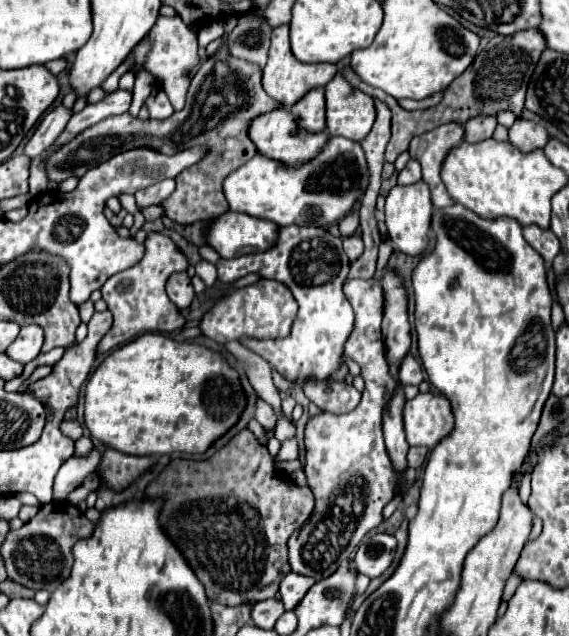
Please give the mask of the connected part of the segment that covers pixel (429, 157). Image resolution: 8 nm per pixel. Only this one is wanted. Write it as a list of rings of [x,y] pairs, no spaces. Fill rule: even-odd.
[[[448,123],[414,137],[410,143],[410,157],[416,159],[422,167],[422,181],[430,187],[434,207],[454,205],[440,179],[440,169],[448,151],[454,149],[462,141],[462,137],[464,127],[458,123]]]

